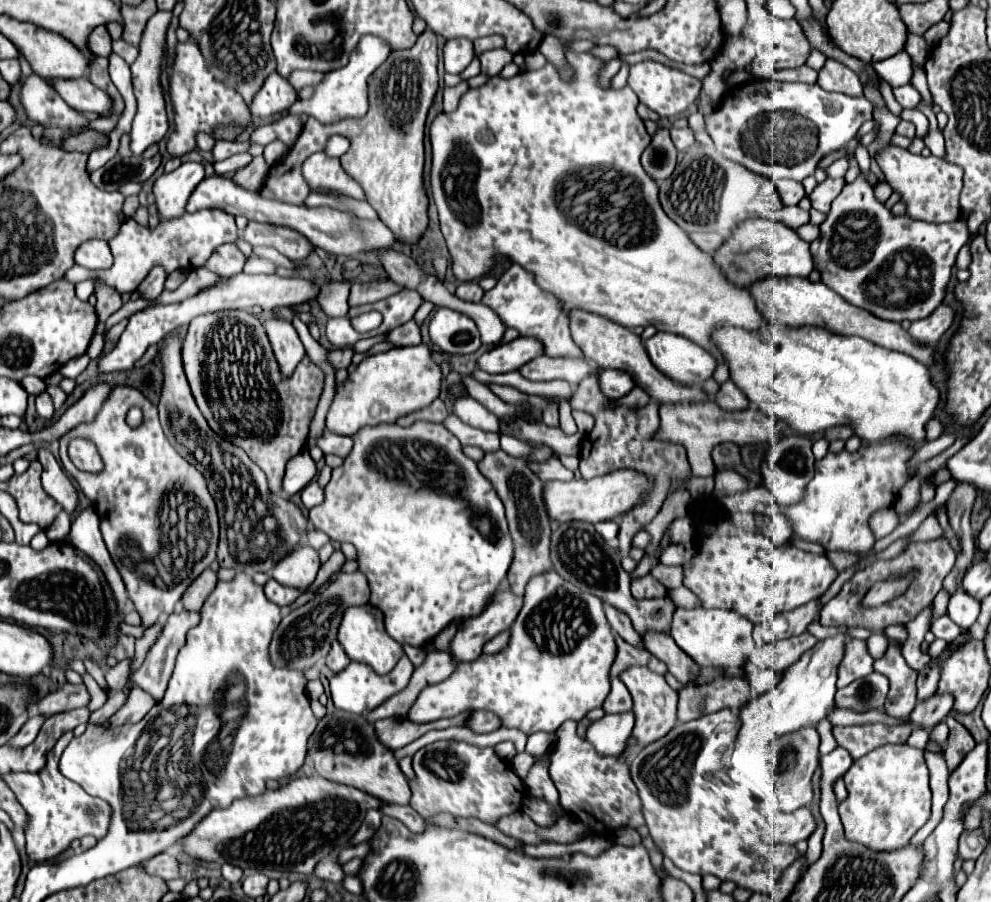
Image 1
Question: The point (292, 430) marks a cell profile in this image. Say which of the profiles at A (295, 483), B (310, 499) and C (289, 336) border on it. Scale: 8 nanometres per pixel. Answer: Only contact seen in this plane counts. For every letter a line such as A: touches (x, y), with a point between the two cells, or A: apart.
A: touches (285, 468)
B: apart
C: touches (276, 358)

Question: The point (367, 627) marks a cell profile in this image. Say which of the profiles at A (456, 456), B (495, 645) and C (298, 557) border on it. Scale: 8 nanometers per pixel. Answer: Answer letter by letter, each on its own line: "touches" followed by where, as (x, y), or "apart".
A: touches (384, 624)
B: apart
C: apart

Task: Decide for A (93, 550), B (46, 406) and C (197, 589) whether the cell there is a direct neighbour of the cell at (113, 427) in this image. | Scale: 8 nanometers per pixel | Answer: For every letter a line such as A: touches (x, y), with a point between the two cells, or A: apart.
A: touches (109, 552)
B: apart
C: touches (192, 582)

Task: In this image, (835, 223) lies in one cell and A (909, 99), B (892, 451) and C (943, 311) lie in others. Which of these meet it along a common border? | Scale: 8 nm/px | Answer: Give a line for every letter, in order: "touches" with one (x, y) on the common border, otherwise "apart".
A: apart
B: apart
C: touches (928, 314)

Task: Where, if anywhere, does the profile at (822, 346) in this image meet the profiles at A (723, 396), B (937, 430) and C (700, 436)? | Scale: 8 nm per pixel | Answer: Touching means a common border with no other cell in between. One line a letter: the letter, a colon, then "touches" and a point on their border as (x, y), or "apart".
A: touches (741, 391)
B: touches (925, 429)
C: touches (757, 409)

